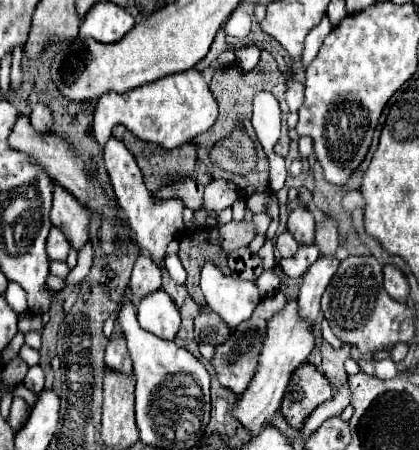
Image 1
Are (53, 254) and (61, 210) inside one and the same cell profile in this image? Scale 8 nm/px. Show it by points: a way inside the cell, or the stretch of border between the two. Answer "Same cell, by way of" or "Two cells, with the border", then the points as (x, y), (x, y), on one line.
Two cells, with the border (53, 225), (57, 226), (60, 230), (62, 230), (64, 236), (66, 236), (71, 246)

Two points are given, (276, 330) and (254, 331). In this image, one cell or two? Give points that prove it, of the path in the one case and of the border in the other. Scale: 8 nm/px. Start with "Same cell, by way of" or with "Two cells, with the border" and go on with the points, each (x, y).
Two cells, with the border (240, 395), (246, 392), (253, 382), (254, 376), (257, 374), (258, 362), (265, 342), (266, 326), (276, 314), (284, 311), (287, 297)

